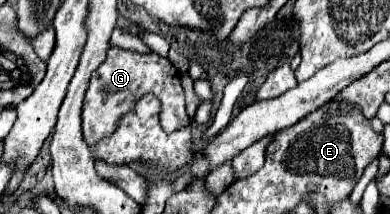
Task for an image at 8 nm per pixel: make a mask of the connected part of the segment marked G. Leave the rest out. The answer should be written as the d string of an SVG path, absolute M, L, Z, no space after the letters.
M111 46L103 66L95 70L91 76L85 102L83 102L83 136L85 142L95 146L99 140L111 136L117 128L119 118L135 108L135 104L145 96L153 94L161 102L161 126L165 132L175 132L183 126L191 124L191 118L185 112L185 96L181 88L179 70L157 52L139 54L133 50L123 50L119 46Z

